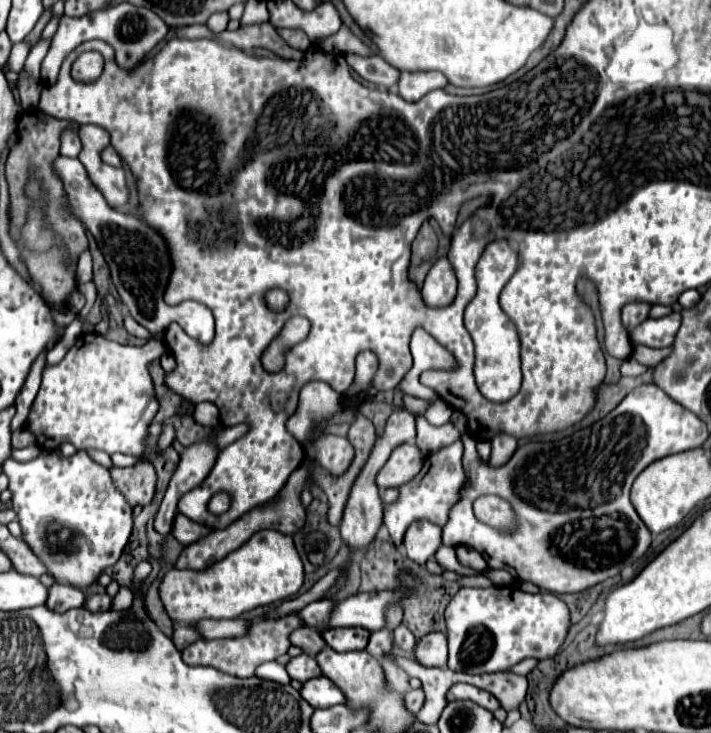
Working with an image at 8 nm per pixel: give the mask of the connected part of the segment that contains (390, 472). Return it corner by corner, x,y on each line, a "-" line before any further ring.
403,443
393,449
389,461
379,471
377,485
381,489
405,485
405,481
411,481
421,471
421,465
423,465
423,455
417,449
417,445

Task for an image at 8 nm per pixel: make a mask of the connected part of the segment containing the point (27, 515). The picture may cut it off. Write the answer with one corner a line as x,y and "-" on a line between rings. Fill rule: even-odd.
41,451
39,457
27,463
7,459
3,463
3,473
9,477
9,491
13,493
11,503
23,529
23,539
57,583
87,589
107,567
117,563
133,529
133,511
125,497
115,489
109,471
103,465
95,463
85,451
77,451
71,457
61,457
57,451
-
77,527
81,529
81,537
87,537
89,541
77,541

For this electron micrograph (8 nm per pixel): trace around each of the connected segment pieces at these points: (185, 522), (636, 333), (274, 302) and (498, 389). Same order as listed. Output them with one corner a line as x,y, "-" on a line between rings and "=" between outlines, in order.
179,515
179,517
175,519
173,529
171,529
171,535
173,535
179,543
183,543
183,545
193,543
193,541
205,537
207,533
211,533
211,529
207,529
207,527
203,527
203,525
197,525
197,523
189,521
189,519
183,517
183,515
=
671,313
661,319
647,319
637,325
631,333
631,339
639,345
663,349
673,345
677,329
681,327
681,313
=
273,289
267,292
265,300
270,309
281,311
289,302
289,296
280,289
=
491,241
476,266
477,295
467,309
469,333
475,346
475,380
480,392
491,401
507,401
521,387
521,343
513,321
499,307
499,293
515,273
517,263
517,251
509,241

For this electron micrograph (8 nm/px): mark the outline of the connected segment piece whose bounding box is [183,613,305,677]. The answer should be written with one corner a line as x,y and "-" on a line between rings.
297,613
285,615
285,617
277,617
277,619
269,619
269,617
261,617
253,623
249,623
249,629
243,637
231,637
231,639
213,639
213,641
197,641
193,645
189,645
189,649
183,651
183,661
187,665
209,665
215,667
217,671
223,671
227,675
235,675
235,677
253,677
255,669
265,663
265,661
273,661
275,657
287,653
287,649
291,647
289,643
289,633
293,629
299,629
301,625
305,625
301,621
301,617
297,617

